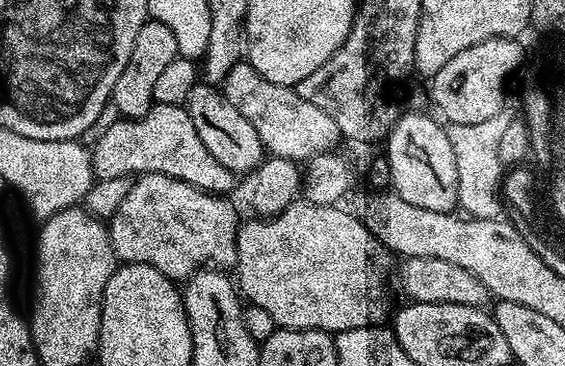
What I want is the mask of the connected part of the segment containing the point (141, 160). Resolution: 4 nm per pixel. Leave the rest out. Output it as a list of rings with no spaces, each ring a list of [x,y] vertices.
[[[153,103],[152,109],[142,118],[130,120],[127,118],[116,118],[116,121],[101,134],[96,140],[96,145],[91,145],[90,155],[92,158],[92,170],[96,180],[109,180],[110,178],[139,178],[147,174],[168,175],[170,178],[180,179],[200,191],[228,194],[238,180],[237,173],[226,170],[202,146],[202,138],[198,138],[198,130],[194,130],[194,122],[190,118],[187,107],[178,104],[157,104]]]

